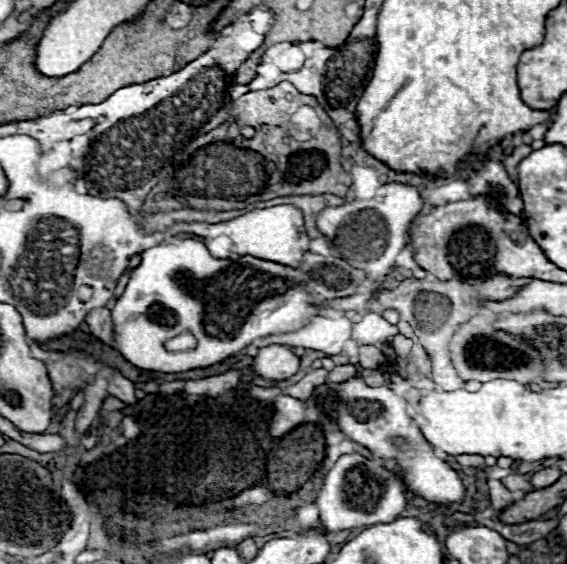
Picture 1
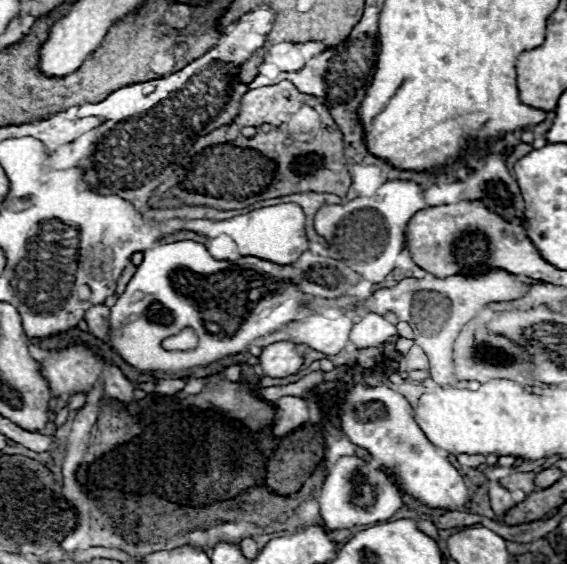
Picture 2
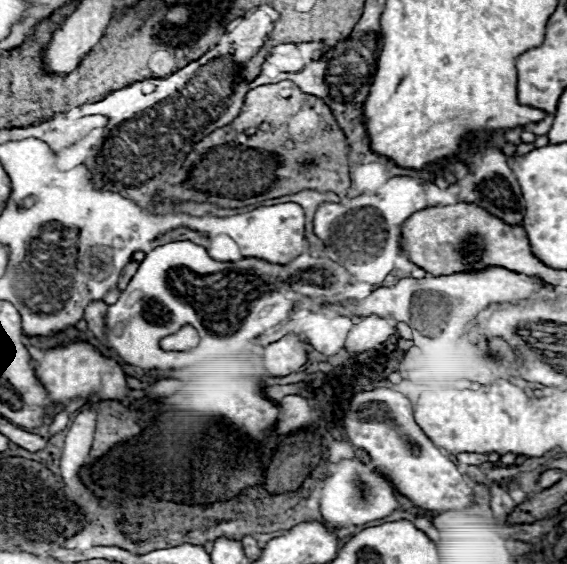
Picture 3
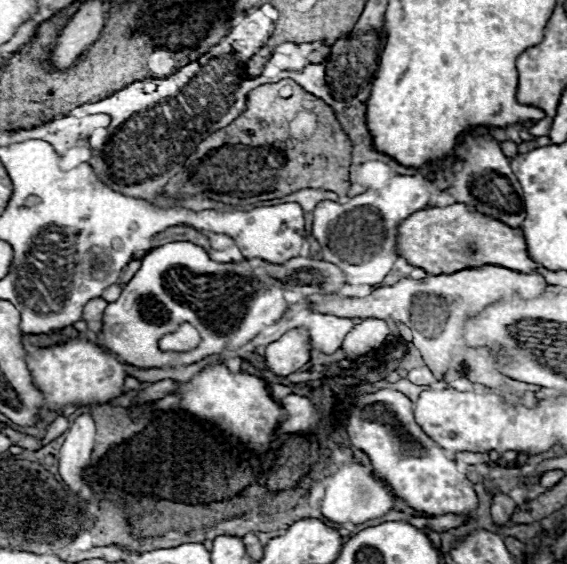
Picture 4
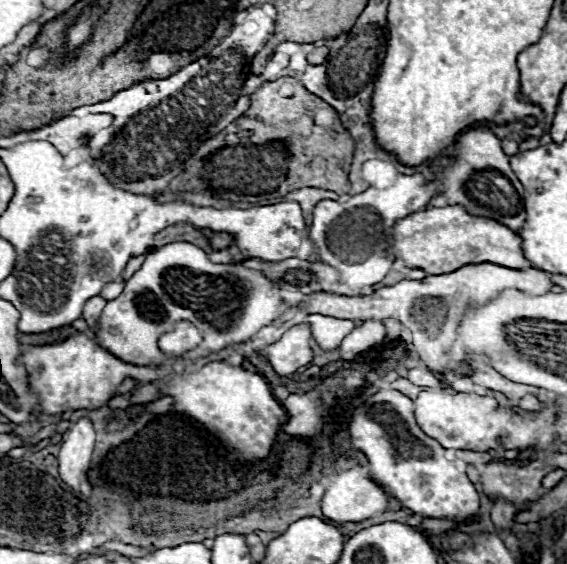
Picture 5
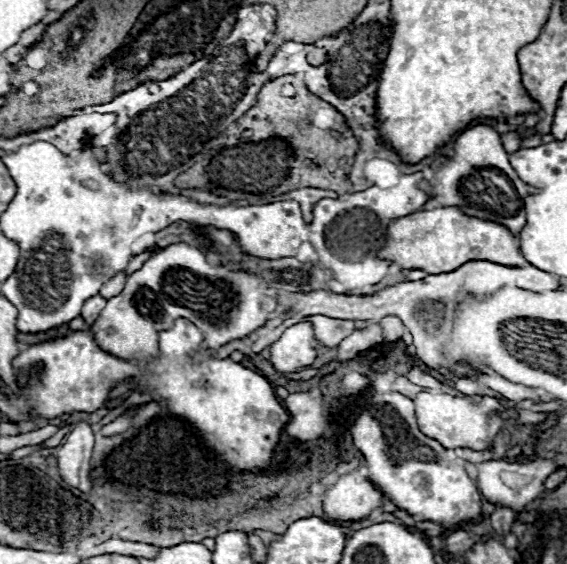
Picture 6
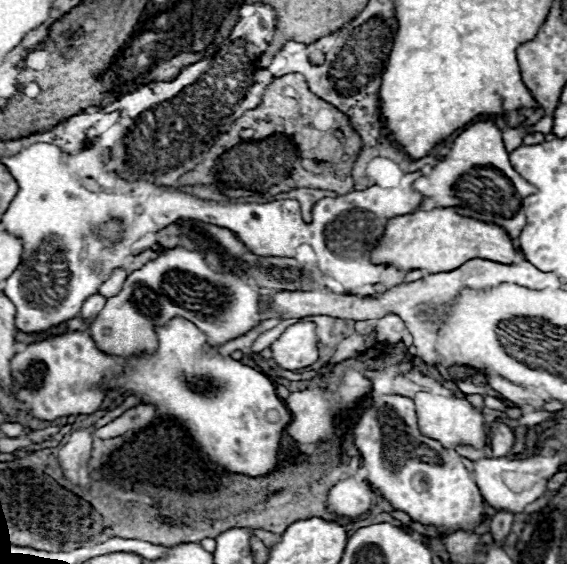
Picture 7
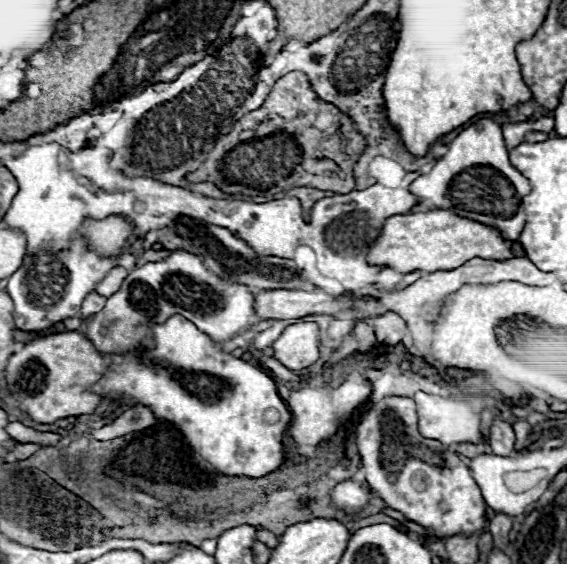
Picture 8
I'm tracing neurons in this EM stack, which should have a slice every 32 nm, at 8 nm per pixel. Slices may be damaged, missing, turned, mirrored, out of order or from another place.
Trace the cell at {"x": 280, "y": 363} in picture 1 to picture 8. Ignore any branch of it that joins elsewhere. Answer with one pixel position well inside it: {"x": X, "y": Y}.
{"x": 298, "y": 348}

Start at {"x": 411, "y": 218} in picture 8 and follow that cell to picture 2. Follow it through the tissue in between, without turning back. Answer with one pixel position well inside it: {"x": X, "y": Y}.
{"x": 460, "y": 239}

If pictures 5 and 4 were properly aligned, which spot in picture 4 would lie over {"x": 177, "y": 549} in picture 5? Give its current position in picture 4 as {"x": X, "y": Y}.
{"x": 177, "y": 549}

